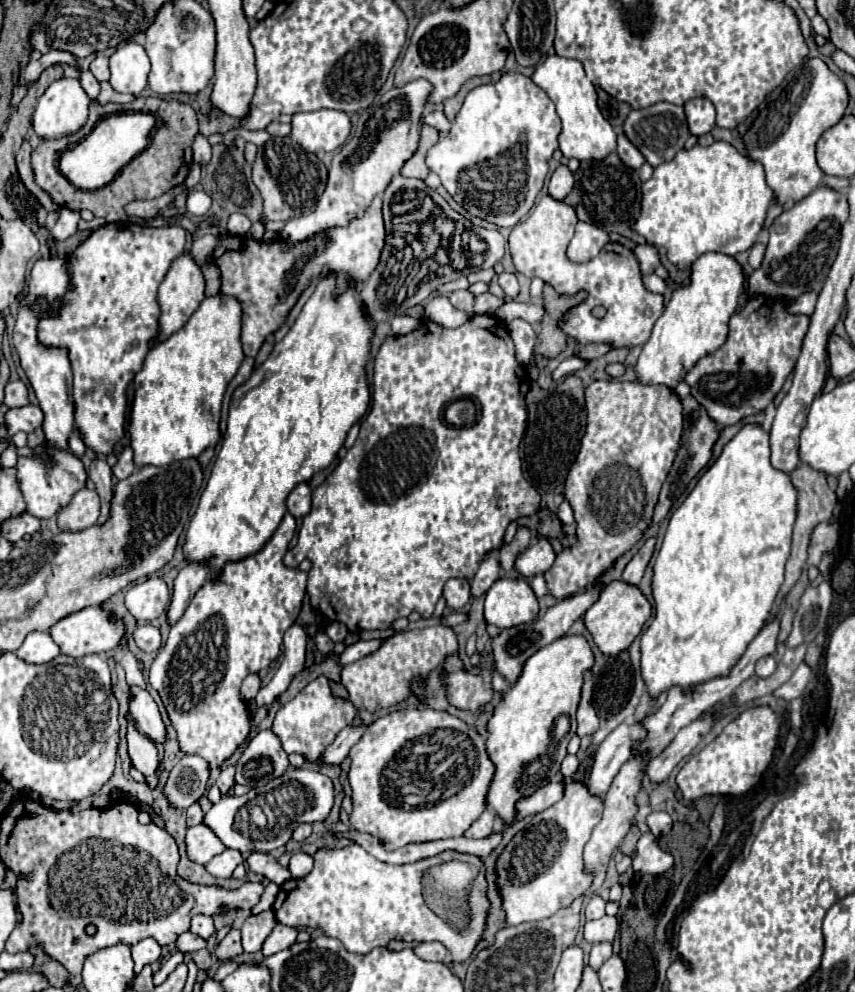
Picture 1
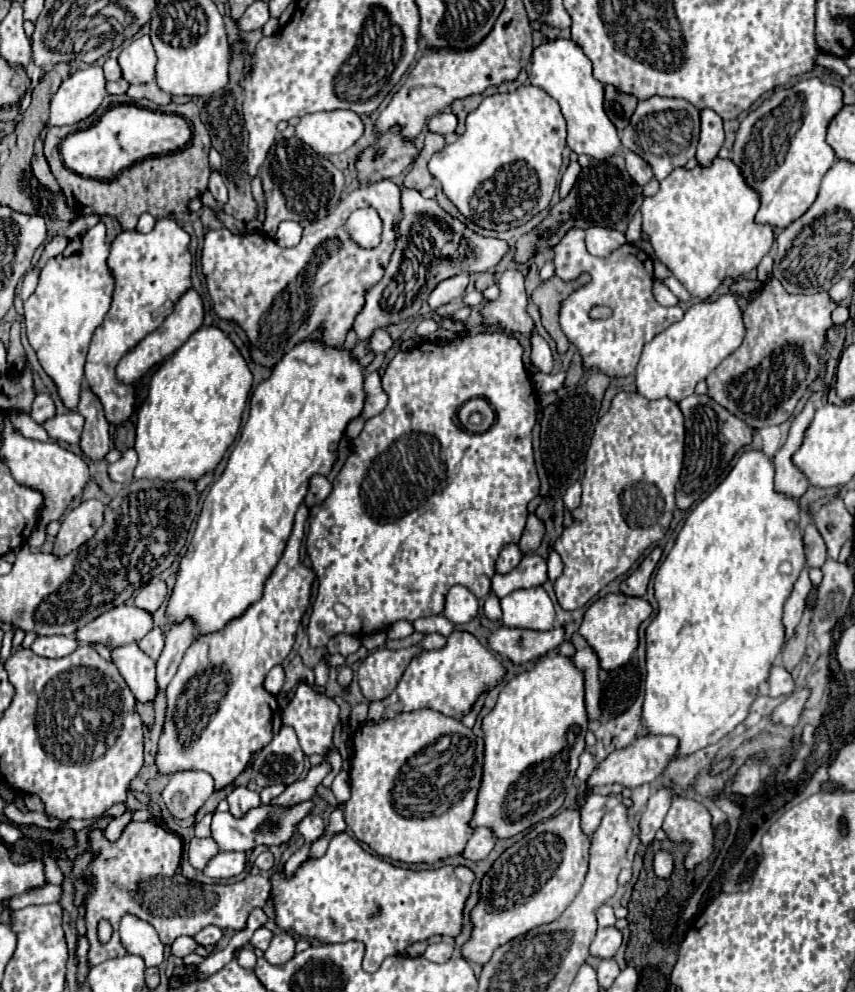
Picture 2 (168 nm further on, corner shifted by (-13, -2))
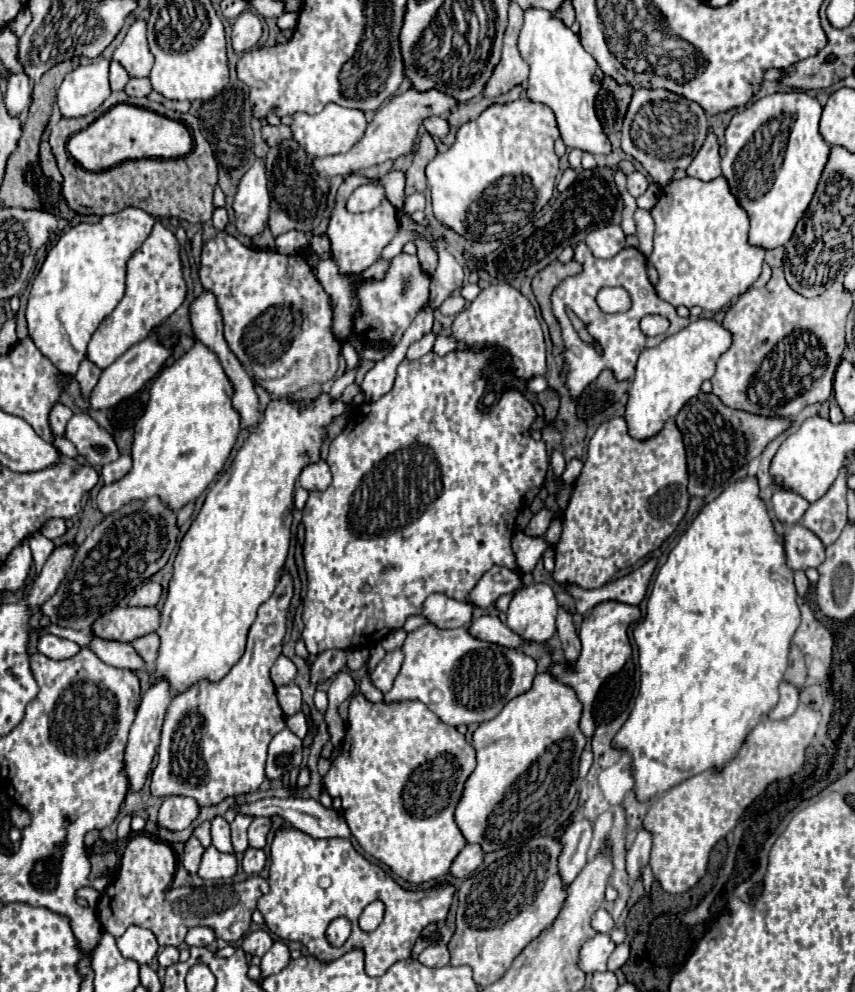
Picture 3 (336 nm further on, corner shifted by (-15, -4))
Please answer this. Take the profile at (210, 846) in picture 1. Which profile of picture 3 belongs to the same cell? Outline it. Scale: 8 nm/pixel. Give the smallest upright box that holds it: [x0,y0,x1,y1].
[182,836,206,874]

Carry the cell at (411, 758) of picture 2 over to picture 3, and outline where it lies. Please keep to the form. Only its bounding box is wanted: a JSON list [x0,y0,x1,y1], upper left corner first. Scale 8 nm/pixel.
[320,694,476,884]

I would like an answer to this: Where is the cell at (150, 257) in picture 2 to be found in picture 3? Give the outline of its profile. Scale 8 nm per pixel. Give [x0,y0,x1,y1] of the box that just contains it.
[86,222,188,370]

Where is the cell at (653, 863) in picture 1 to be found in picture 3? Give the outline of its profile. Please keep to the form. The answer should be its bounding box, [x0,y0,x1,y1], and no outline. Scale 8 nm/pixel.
[626,828,652,882]

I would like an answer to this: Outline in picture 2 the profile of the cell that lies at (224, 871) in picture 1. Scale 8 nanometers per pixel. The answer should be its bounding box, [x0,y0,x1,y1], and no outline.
[204,852,246,880]

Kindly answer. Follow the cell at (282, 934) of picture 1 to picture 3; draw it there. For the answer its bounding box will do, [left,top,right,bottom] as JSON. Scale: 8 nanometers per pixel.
[260,940,290,976]

